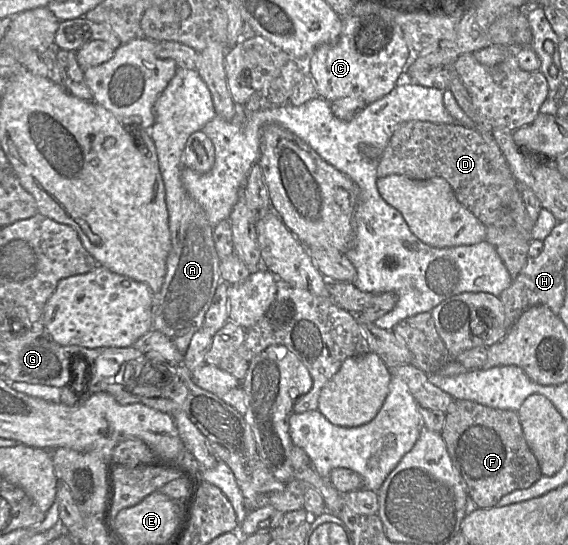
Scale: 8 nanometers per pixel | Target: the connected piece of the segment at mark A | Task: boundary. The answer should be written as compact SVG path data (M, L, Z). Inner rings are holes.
M178 67L167 88L158 97L154 105L155 121L149 129L158 156L159 169L163 178L166 205L169 216L169 231L171 249L166 262L166 275L161 290L154 294L153 328L166 335L176 346L178 351L185 355L193 335L204 327L205 314L208 311L215 291L222 279L220 263L213 240L214 227L209 222L203 208L188 194L184 188L181 173L183 166L183 152L188 138L202 128L216 116L211 93L196 70Z

